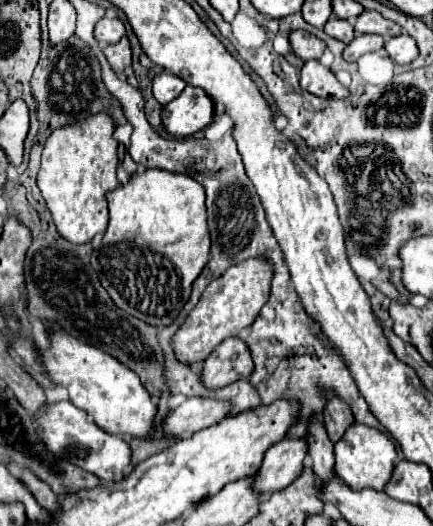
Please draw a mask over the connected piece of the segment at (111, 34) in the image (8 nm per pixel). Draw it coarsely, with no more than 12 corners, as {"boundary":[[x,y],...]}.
{"boundary":[[102,18],[94,34],[98,42],[114,44],[126,34],[122,20]]}

